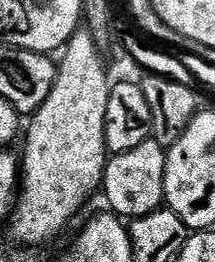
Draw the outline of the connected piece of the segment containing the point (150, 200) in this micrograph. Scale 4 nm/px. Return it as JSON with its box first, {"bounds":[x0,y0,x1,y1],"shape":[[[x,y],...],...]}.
{"bounds":[101,139,167,219],"shape":[[[153,139],[145,143],[137,143],[133,151],[114,154],[108,160],[101,186],[102,196],[107,196],[107,201],[111,204],[108,205],[110,212],[123,219],[134,219],[164,208],[167,196],[165,191],[166,166],[167,149]]]}

